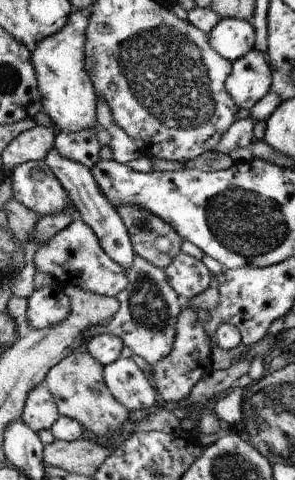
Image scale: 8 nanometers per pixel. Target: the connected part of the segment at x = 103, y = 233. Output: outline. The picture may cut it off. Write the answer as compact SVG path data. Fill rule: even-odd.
M51 149L51 151L47 153L47 157L45 157L44 161L52 168L57 179L59 179L60 183L64 186L65 191L69 193L71 203L75 205L76 217L83 219L84 222L96 232L104 250L112 256L122 268L131 269L131 267L133 267L133 261L135 261L136 253L132 247L125 222L119 217L119 213L117 213L113 205L107 201L101 189L97 187L97 183L95 183L95 178L90 168L81 165L81 163L77 163L77 161L73 161L73 159L63 157L57 149Z

